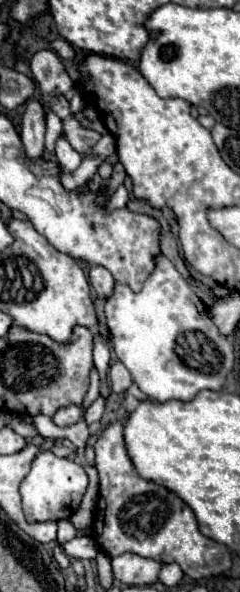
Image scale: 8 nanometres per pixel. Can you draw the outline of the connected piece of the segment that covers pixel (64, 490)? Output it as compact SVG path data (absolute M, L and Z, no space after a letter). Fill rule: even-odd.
M39 451L35 457L29 475L21 481L21 497L23 497L23 511L27 521L61 521L69 519L87 489L87 475L79 463L73 459L63 459L53 455L51 451Z

